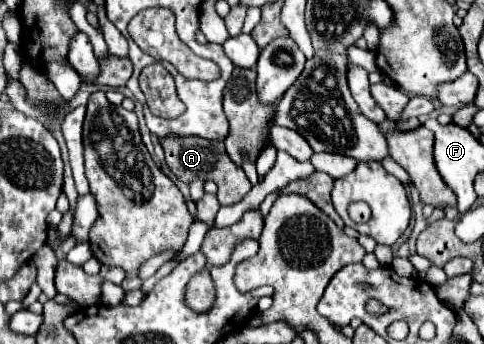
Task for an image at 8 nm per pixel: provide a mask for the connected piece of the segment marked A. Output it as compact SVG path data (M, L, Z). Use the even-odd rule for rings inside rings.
M165 136L161 138L161 146L165 152L165 162L171 168L171 172L185 184L193 180L213 180L219 186L217 198L221 204L235 204L239 202L249 190L251 182L245 176L243 168L239 168L225 150L225 144L221 140L207 140L201 136Z

